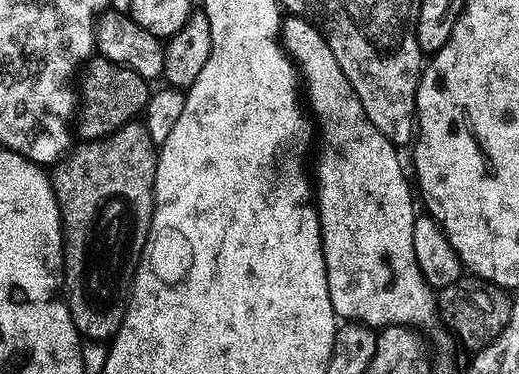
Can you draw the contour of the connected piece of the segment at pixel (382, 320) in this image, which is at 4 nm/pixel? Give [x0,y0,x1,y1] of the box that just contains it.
[280,16,436,328]

